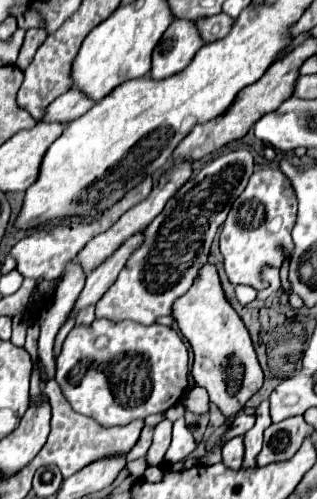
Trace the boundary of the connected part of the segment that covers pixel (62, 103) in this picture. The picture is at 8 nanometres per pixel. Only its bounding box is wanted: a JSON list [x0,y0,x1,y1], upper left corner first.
[44,88,94,122]

